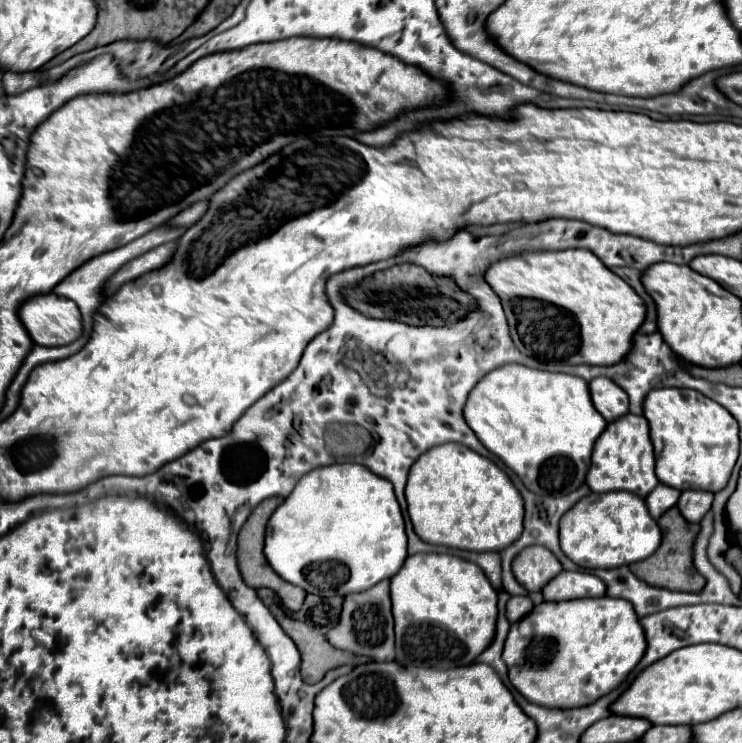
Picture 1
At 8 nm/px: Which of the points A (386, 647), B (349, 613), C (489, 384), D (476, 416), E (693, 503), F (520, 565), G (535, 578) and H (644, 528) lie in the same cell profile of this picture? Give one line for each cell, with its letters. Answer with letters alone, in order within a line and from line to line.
A B
C D
E
F G
H

